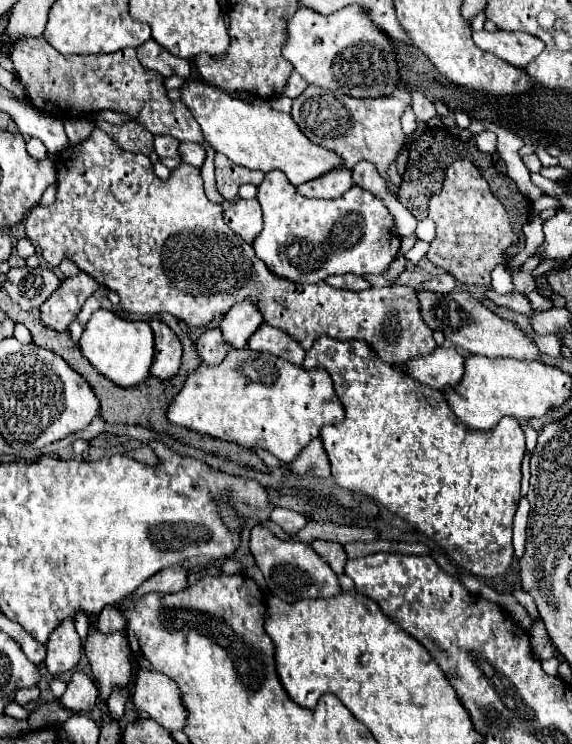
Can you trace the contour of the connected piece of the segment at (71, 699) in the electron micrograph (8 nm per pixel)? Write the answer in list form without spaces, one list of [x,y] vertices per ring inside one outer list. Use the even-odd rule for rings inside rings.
[[[83,671],[73,673],[71,681],[67,683],[67,691],[61,695],[61,703],[69,709],[69,711],[77,711],[77,713],[89,713],[93,711],[95,703],[97,703],[97,687],[93,683],[93,679],[89,675],[85,675]]]

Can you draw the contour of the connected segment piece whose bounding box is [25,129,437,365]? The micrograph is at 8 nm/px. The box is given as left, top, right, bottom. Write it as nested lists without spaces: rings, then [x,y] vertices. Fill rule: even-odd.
[[[101,129],[93,133],[79,145],[69,145],[55,157],[57,169],[57,197],[53,205],[35,205],[27,219],[27,237],[39,245],[43,259],[57,267],[63,259],[71,259],[81,271],[89,273],[99,285],[115,291],[121,299],[121,307],[129,313],[159,315],[171,313],[183,319],[189,327],[205,327],[221,319],[237,301],[257,295],[257,303],[263,321],[289,333],[305,351],[321,335],[333,339],[361,339],[377,353],[377,357],[389,365],[407,363],[415,357],[423,357],[435,351],[435,341],[431,329],[423,323],[417,311],[417,295],[411,287],[389,285],[383,289],[365,291],[345,291],[333,289],[325,281],[317,285],[295,285],[287,279],[277,279],[261,263],[253,247],[235,235],[223,223],[223,209],[211,203],[203,191],[201,171],[183,163],[171,175],[171,179],[161,181],[153,173],[153,165],[147,155],[121,151],[113,139]]]

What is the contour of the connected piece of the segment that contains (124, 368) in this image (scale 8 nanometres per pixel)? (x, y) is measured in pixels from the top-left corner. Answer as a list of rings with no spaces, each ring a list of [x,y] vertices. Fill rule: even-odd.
[[[97,309],[85,325],[79,349],[101,375],[121,387],[133,387],[149,377],[153,363],[153,331],[147,321],[127,321],[107,309]]]

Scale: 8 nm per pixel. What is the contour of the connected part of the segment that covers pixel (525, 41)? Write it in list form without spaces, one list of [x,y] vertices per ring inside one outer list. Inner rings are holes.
[[[473,31],[473,41],[483,51],[493,53],[495,57],[519,69],[525,69],[531,63],[531,59],[535,59],[545,47],[541,39],[521,31]]]

